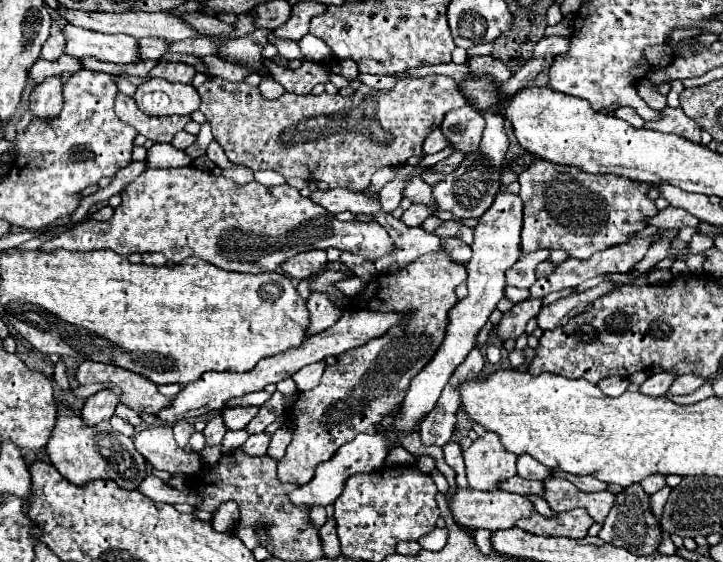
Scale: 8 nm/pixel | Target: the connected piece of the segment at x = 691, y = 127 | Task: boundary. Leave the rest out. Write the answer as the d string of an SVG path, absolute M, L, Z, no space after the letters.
M666 108L666 110L662 110L662 120L646 122L646 128L678 134L678 136L684 136L690 142L696 142L696 144L700 142L700 128L698 128L698 124L692 118L688 118L682 112L682 108Z

